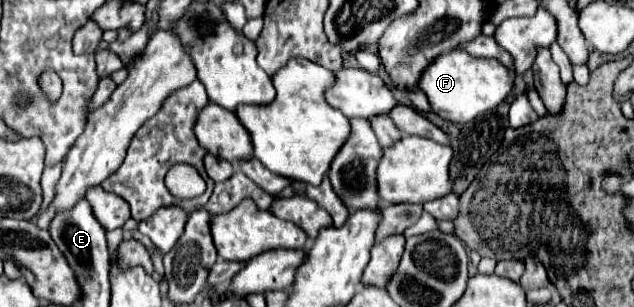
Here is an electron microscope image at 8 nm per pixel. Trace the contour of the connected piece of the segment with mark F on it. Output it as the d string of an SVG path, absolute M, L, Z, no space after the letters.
M457 49L437 57L435 63L431 63L421 75L419 87L429 97L433 111L441 119L447 119L451 123L469 123L507 101L513 91L513 81L515 79L509 69L503 67L497 59L481 61L477 57L471 57L467 51Z

